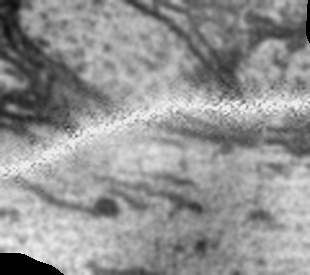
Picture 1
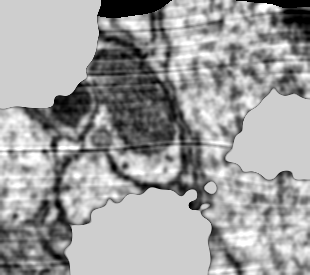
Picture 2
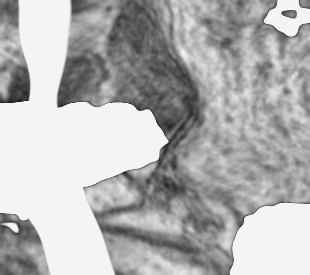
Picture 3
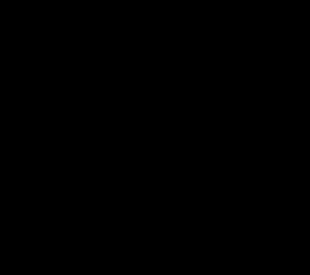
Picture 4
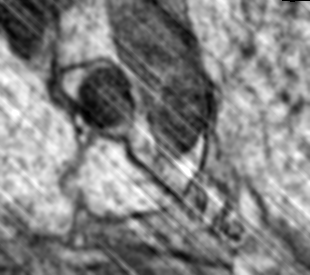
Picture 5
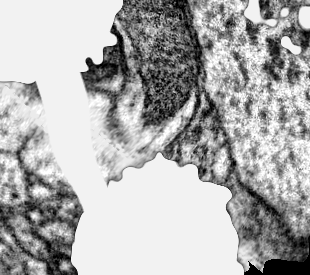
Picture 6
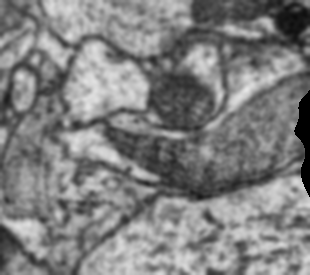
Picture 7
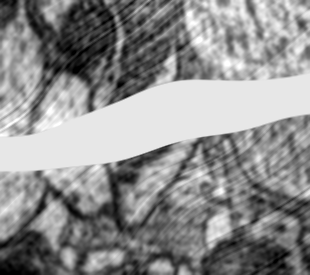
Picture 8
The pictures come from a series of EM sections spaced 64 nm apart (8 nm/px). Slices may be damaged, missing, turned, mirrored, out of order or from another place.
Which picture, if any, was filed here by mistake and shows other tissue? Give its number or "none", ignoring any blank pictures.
1

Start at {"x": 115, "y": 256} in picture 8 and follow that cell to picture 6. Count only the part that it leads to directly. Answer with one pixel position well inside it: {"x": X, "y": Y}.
{"x": 51, "y": 231}

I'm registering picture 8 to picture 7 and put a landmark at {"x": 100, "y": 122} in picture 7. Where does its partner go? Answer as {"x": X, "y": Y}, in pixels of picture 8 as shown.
{"x": 119, "y": 169}

